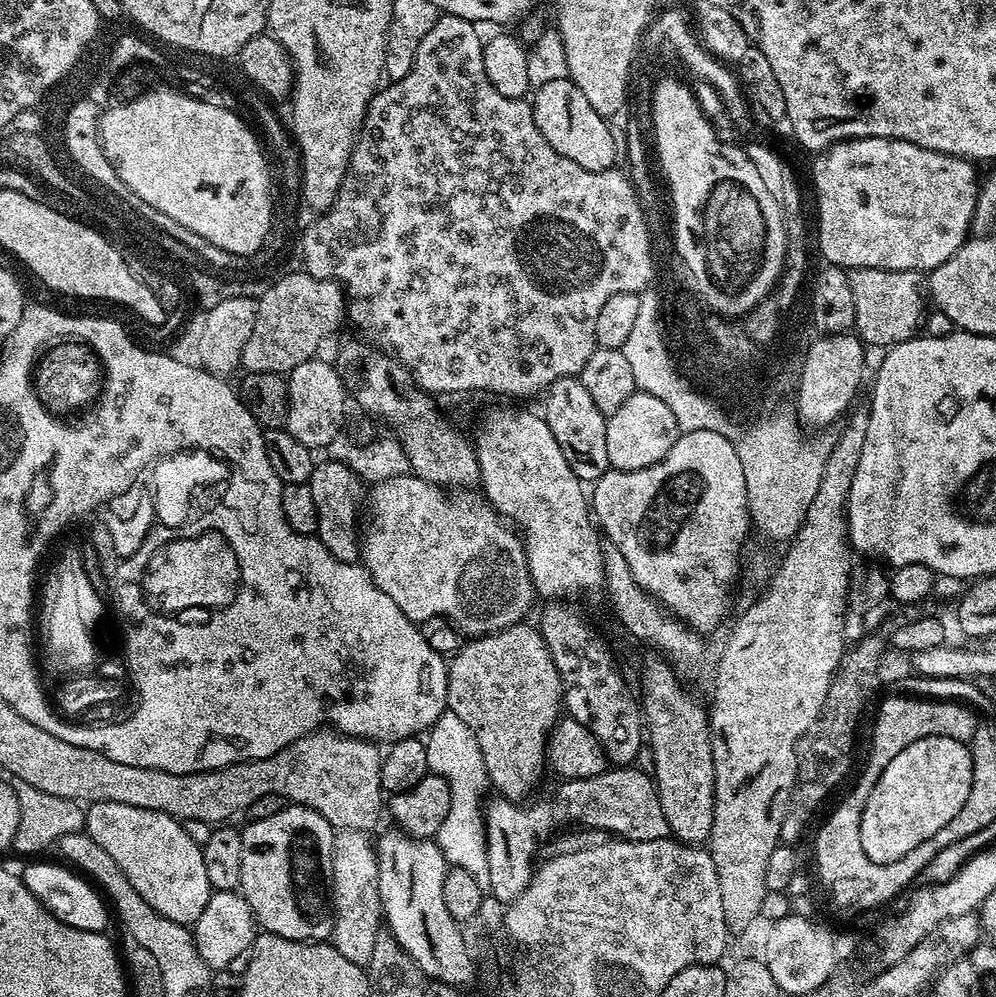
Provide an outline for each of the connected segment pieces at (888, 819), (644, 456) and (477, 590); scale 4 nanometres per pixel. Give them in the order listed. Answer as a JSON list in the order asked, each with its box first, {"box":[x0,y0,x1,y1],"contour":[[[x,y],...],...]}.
[{"box":[863,736,972,860],"contour":[[[927,736],[914,742],[914,746],[906,746],[902,754],[894,754],[894,759],[888,763],[886,770],[882,770],[882,778],[878,778],[864,807],[863,837],[864,847],[870,849],[868,854],[876,860],[893,860],[893,857],[907,852],[912,845],[934,838],[934,834],[938,834],[938,830],[946,826],[950,818],[954,818],[965,805],[971,782],[972,753],[969,745],[958,743],[954,738]]]},{"box":[606,390,678,470],"contour":[[[637,390],[633,396],[626,398],[618,410],[614,410],[612,416],[607,417],[606,426],[606,454],[609,465],[618,470],[640,470],[646,466],[652,466],[674,446],[678,429],[676,419],[670,406],[662,402],[662,398],[656,398],[654,394],[646,394]]]},{"box":[363,474,534,638],"contour":[[[407,474],[398,477],[388,477],[371,485],[370,491],[366,496],[366,504],[372,507],[372,517],[368,520],[368,529],[364,532],[364,560],[363,567],[368,569],[372,581],[381,588],[406,614],[406,618],[423,622],[435,616],[447,616],[453,624],[462,629],[463,635],[468,638],[475,638],[489,632],[500,632],[503,628],[509,628],[512,624],[519,624],[525,619],[524,616],[532,608],[532,596],[534,597],[534,587],[532,575],[528,569],[528,556],[524,552],[521,537],[502,519],[499,512],[488,503],[487,499],[476,490],[456,490],[453,496],[447,496],[445,489],[438,484],[426,482],[420,476]]]}]

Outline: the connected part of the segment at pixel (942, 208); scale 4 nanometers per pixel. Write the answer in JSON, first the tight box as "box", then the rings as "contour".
{"box":[812,138,980,273],"contour":[[[854,138],[840,140],[830,148],[815,157],[816,165],[812,168],[812,180],[816,183],[816,208],[820,211],[820,252],[829,265],[851,270],[853,268],[881,268],[882,270],[898,270],[899,272],[931,273],[933,268],[942,266],[964,245],[972,230],[972,219],[976,209],[976,200],[980,196],[977,165],[971,160],[961,160],[957,157],[926,150],[922,146],[914,146],[914,142],[905,140],[887,140],[886,138]]]}

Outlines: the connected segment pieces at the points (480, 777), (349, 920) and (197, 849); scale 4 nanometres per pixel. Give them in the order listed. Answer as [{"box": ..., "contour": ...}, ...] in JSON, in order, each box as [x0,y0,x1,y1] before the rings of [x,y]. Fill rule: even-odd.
[{"box":[425,710,490,890],"contour":[[[446,710],[429,729],[425,744],[429,771],[443,777],[450,786],[451,794],[449,813],[434,838],[448,862],[470,872],[486,890],[490,884],[490,860],[484,794],[490,781],[475,729],[451,710]]]},{"box":[330,826,382,966],"contour":[[[348,826],[345,832],[337,831],[335,833],[336,841],[334,842],[334,850],[332,851],[332,906],[336,917],[334,918],[334,926],[332,927],[332,935],[330,943],[332,947],[338,950],[338,954],[342,954],[342,958],[350,958],[350,962],[361,966],[368,966],[371,962],[371,955],[374,951],[374,944],[378,939],[378,934],[382,929],[382,909],[380,907],[380,858],[377,849],[374,847],[374,840],[371,840],[364,832],[359,832],[359,827]]]},{"box":[86,800,213,925],"contour":[[[97,800],[86,808],[86,832],[114,858],[130,878],[130,886],[146,898],[160,916],[179,924],[195,925],[206,910],[213,889],[206,876],[203,847],[186,834],[183,823],[158,808],[143,808],[126,802]]]}]

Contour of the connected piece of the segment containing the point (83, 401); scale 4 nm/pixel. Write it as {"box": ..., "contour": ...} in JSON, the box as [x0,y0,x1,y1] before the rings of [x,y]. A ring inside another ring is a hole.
{"box":[34,340,102,414],"contour":[[[65,340],[52,345],[39,360],[36,372],[34,368],[34,391],[49,412],[76,414],[96,403],[102,391],[102,365],[100,357],[89,344],[79,340]]]}

